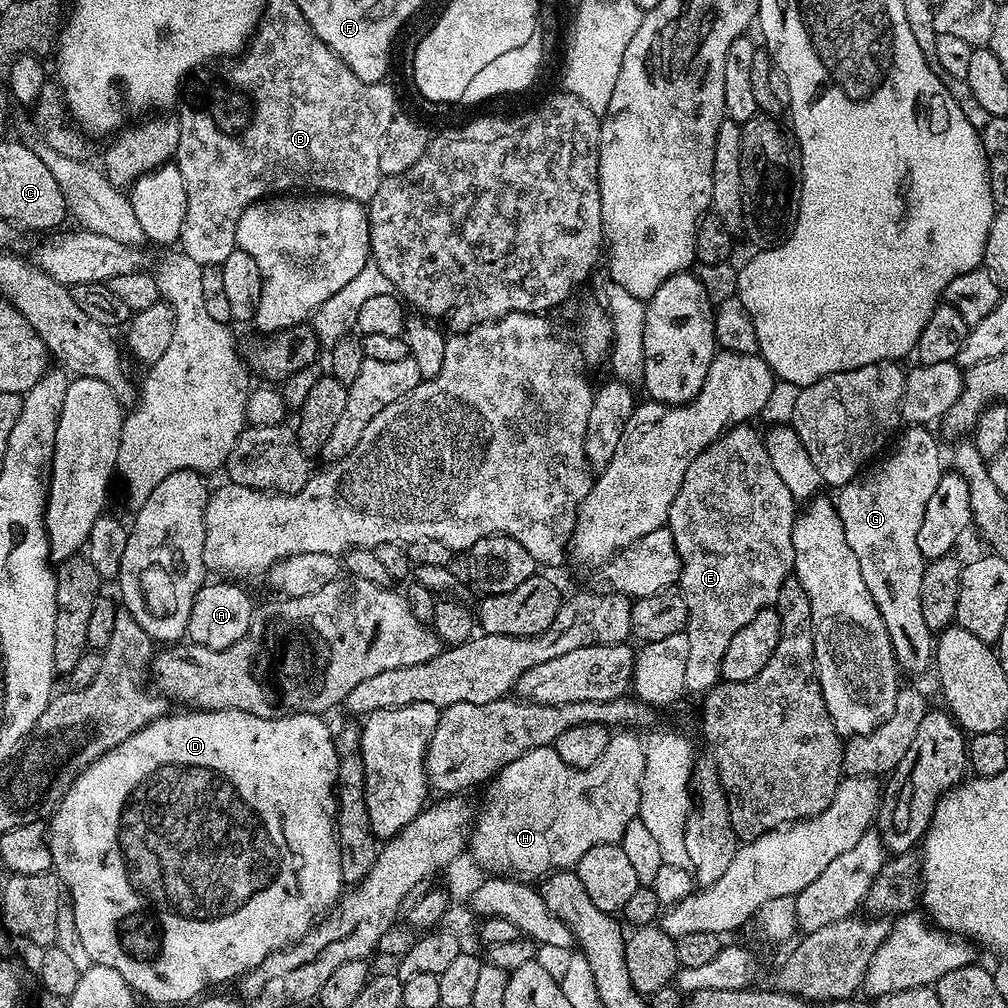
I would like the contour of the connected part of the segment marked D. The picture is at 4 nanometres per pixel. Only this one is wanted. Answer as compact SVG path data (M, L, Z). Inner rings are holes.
M180 710L177 716L161 714L126 738L126 742L102 754L102 758L95 760L70 785L47 821L46 831L52 868L67 895L68 892L72 895L70 906L74 910L74 926L78 926L91 963L118 970L132 991L143 999L145 996L152 1004L184 1004L207 993L211 984L235 981L251 968L258 967L271 952L295 944L312 931L317 921L340 899L345 887L336 836L337 737L324 720L327 719L315 712L293 712L274 718L258 718L242 710Z

